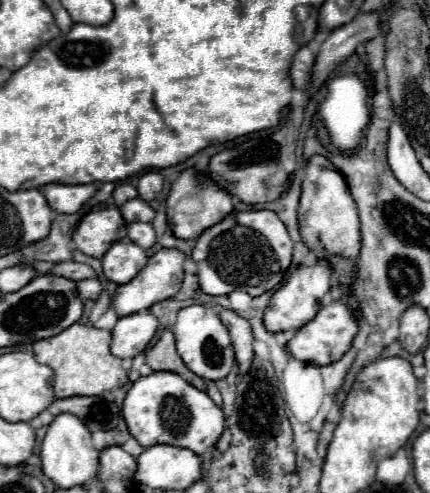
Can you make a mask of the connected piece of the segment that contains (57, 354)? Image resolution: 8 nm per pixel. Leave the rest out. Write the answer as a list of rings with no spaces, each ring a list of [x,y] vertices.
[[[75,322],[73,326],[65,328],[63,332],[33,342],[33,354],[41,364],[47,364],[55,372],[55,398],[69,398],[69,396],[99,396],[115,386],[127,384],[127,372],[121,366],[121,358],[109,352],[111,332],[99,330],[93,326],[85,326]]]

